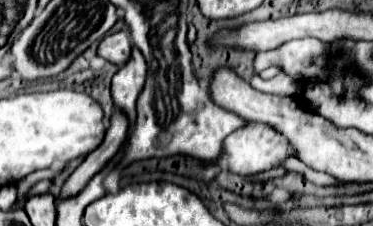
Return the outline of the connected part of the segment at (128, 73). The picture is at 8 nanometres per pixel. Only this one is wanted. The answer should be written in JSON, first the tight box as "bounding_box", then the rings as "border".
{"bounding_box":[111,47,147,125],"border":[[[133,47],[131,59],[123,67],[119,67],[119,71],[113,75],[111,93],[115,107],[121,109],[131,119],[131,125],[135,121],[135,101],[145,85],[145,75],[147,75],[147,63],[141,51],[137,51],[137,47]]]}

